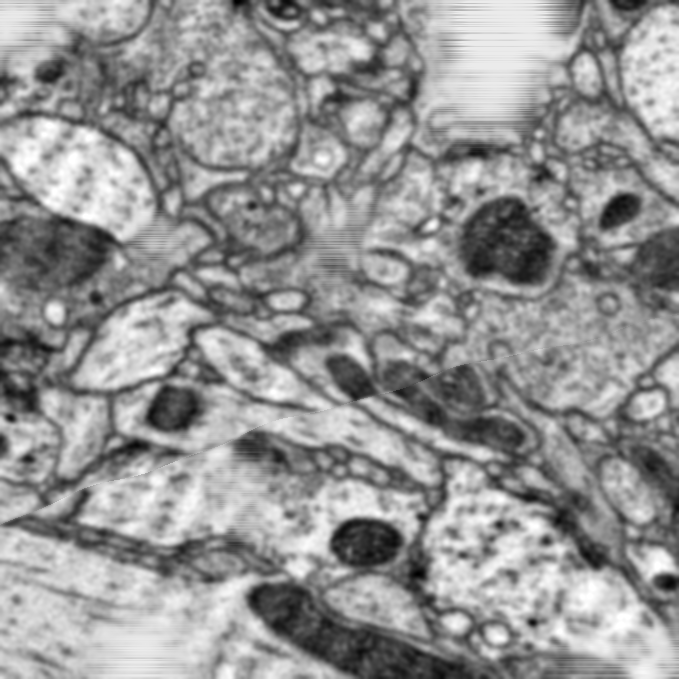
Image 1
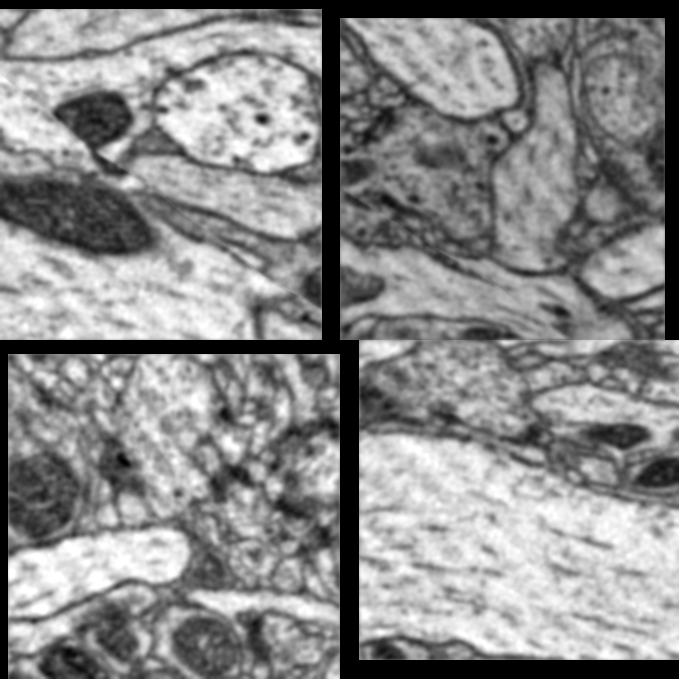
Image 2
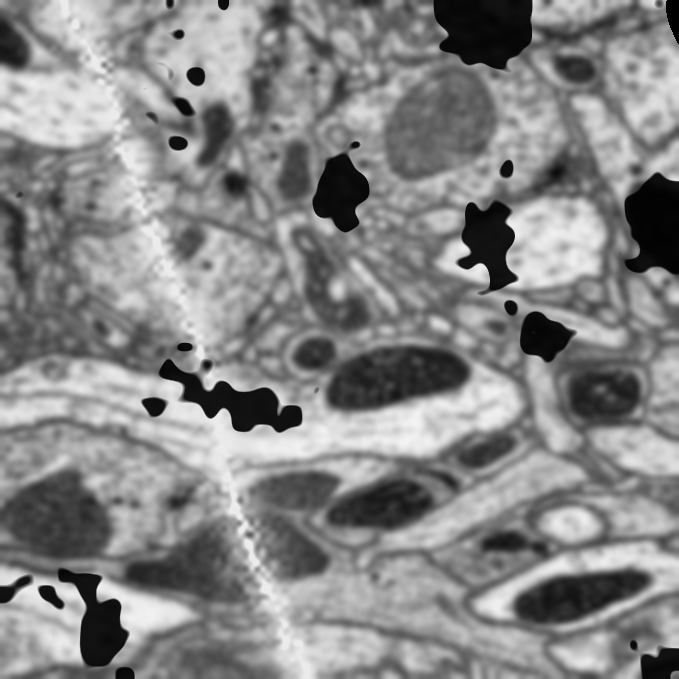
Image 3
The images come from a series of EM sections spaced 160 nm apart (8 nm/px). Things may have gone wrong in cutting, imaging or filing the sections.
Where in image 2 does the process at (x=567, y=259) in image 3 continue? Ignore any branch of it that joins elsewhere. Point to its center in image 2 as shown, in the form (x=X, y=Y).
(x=38, y=583)

